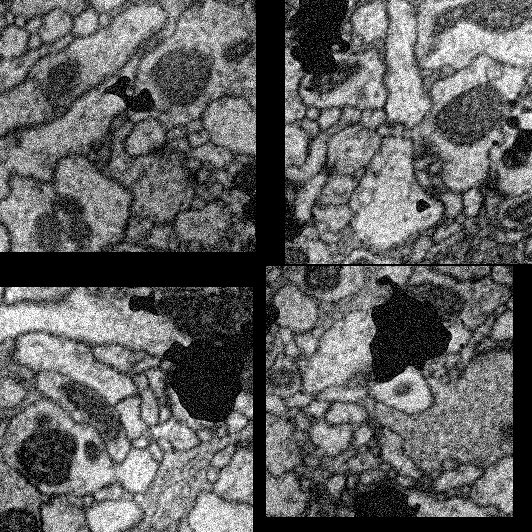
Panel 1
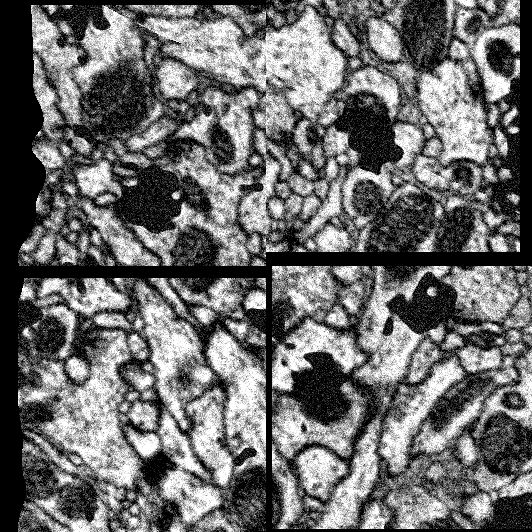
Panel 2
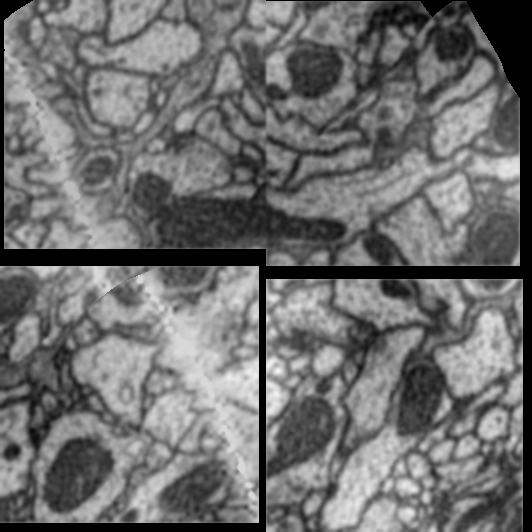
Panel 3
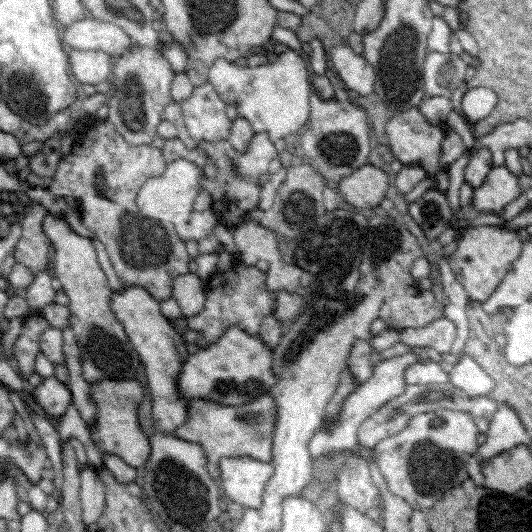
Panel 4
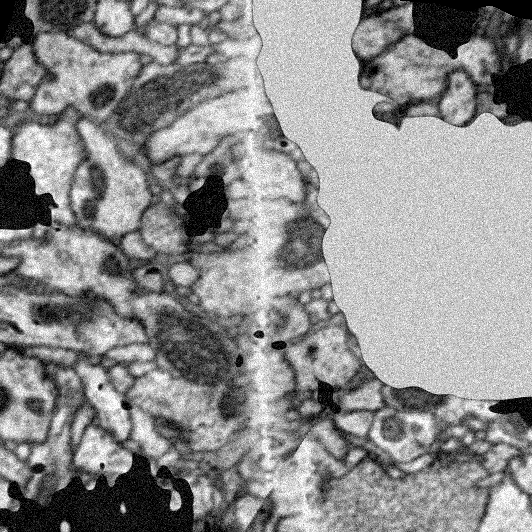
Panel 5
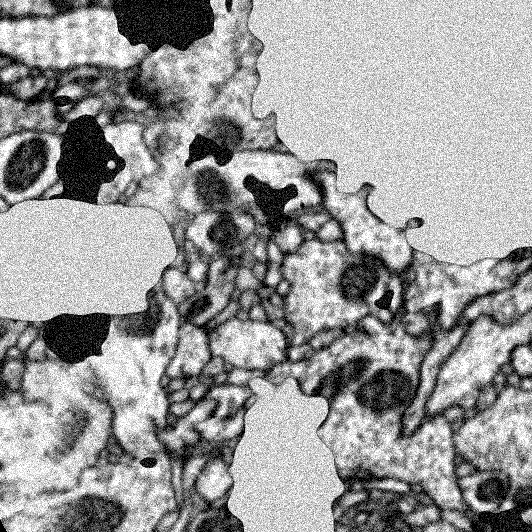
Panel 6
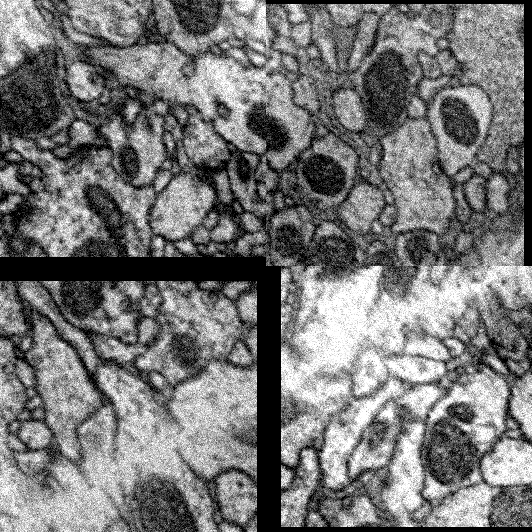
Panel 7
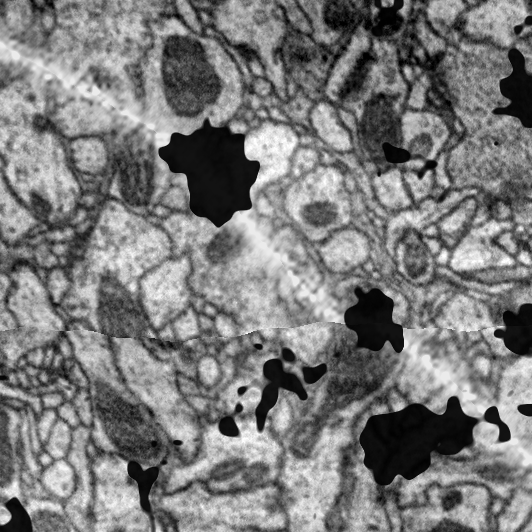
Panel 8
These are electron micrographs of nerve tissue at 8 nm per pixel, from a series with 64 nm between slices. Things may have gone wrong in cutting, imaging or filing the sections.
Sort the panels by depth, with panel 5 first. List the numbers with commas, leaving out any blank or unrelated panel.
5, 8, 3, 4, 1, 2, 7, 6

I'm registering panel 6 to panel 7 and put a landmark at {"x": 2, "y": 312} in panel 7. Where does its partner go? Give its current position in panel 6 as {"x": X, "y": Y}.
{"x": 436, "y": 450}

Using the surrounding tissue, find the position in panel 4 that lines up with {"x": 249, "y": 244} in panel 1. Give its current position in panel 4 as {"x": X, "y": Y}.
{"x": 290, "y": 219}

